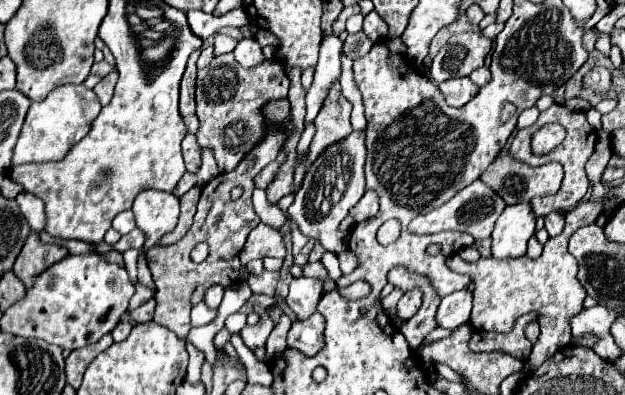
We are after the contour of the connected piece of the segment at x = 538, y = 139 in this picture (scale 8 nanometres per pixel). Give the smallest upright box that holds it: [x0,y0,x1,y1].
[531,124,565,156]

